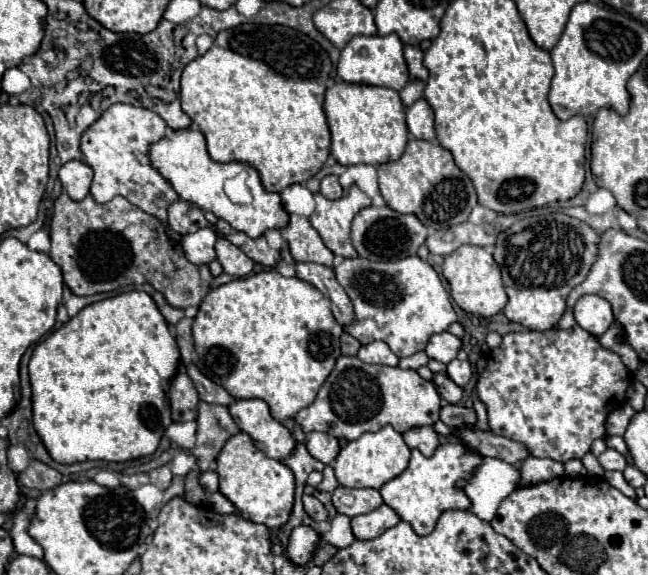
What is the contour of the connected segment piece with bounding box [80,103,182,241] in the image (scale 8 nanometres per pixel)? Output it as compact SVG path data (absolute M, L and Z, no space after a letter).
M116 103L108 107L102 117L82 135L82 155L84 161L94 169L94 181L90 187L90 195L96 203L108 203L116 195L126 197L132 205L140 207L144 213L154 215L164 227L166 235L174 241L180 241L182 235L170 229L168 225L168 207L174 201L180 201L178 193L172 189L168 179L150 165L150 145L164 139L168 135L166 121L150 109L132 107Z

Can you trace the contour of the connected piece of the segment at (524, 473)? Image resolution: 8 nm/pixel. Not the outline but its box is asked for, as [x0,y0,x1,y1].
[518,457,564,487]

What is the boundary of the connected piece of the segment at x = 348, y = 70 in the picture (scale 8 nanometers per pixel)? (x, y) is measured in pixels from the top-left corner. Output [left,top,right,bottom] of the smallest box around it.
[338,33,408,91]

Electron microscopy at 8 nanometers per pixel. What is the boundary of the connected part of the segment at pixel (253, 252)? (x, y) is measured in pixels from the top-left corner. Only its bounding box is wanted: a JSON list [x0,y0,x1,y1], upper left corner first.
[226,233,280,267]

